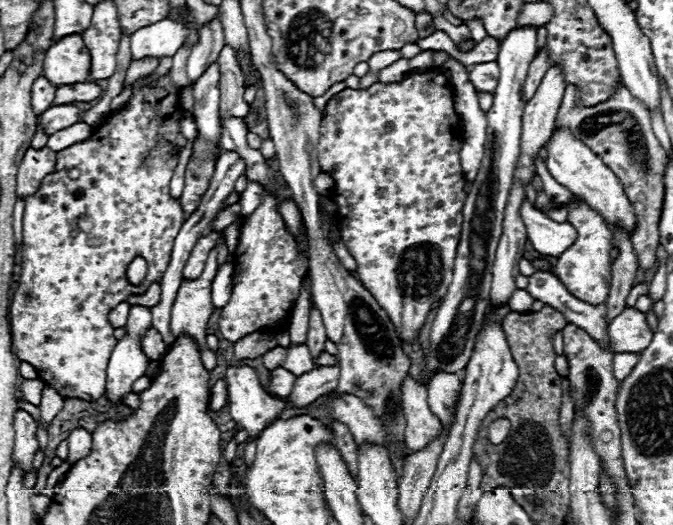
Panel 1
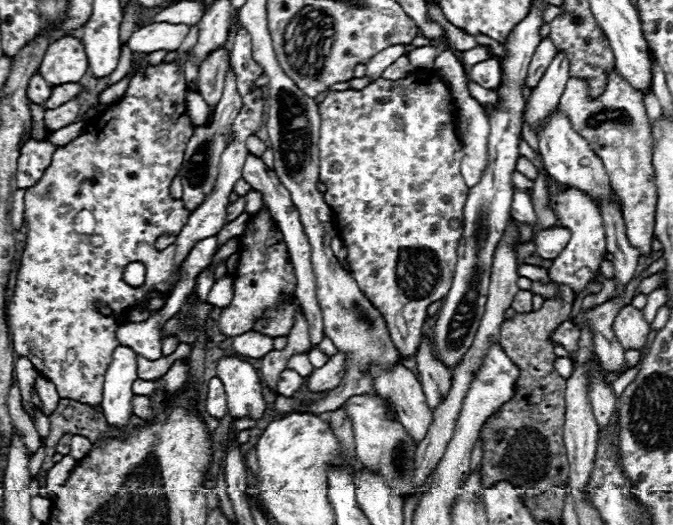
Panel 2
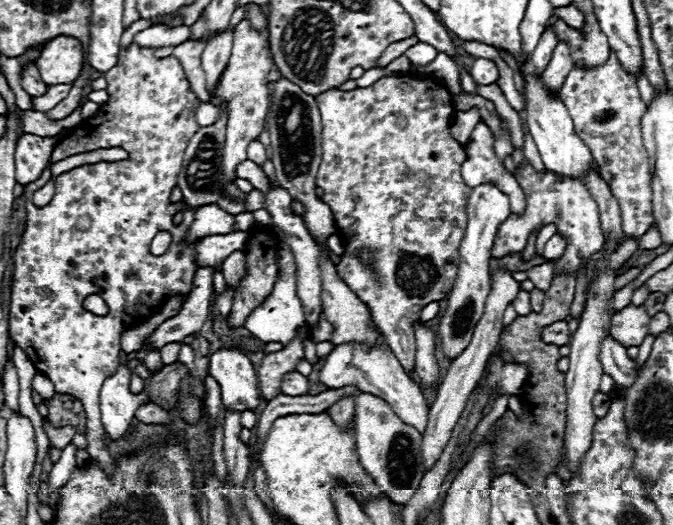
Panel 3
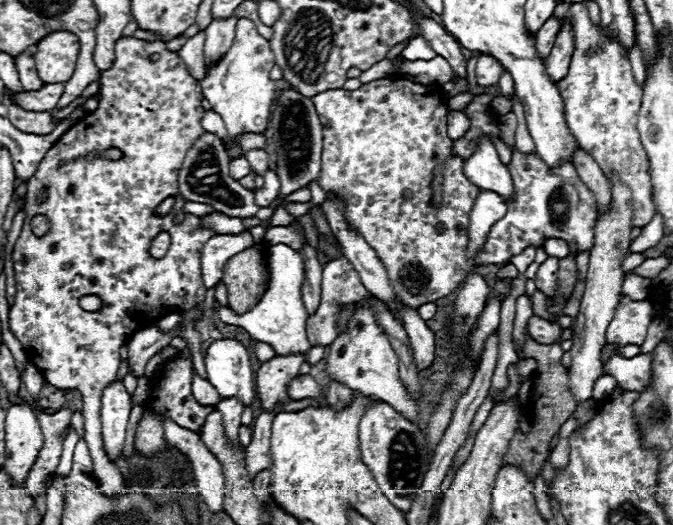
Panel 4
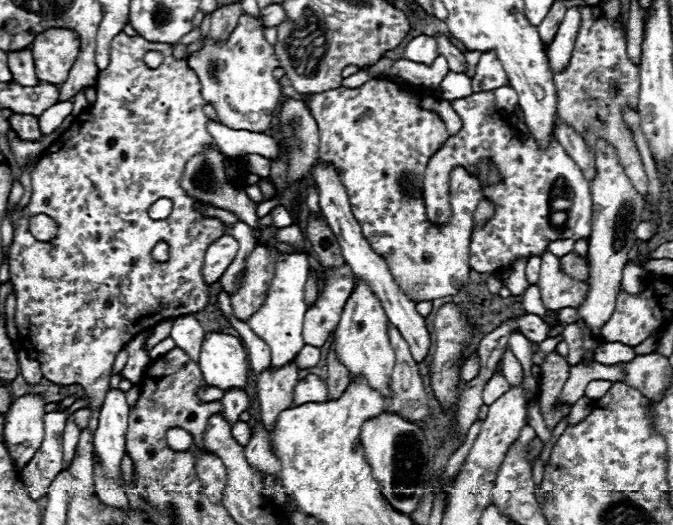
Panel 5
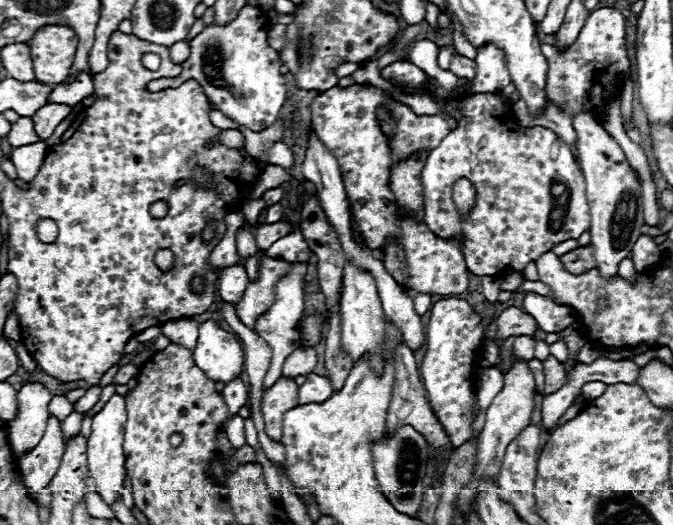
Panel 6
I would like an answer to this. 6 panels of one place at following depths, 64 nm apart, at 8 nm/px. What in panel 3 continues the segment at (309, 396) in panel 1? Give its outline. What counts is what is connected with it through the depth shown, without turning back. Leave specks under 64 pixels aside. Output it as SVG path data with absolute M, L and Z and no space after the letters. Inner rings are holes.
M382 342L374 350L368 350L366 346L358 346L358 344L334 346L332 354L326 358L324 366L318 372L318 380L326 388L340 388L346 384L356 384L362 392L374 394L374 396L382 398L384 402L388 402L388 406L392 406L394 414L408 426L414 426L420 434L426 428L426 422L428 422L426 398L424 398L418 382L414 378L410 378L410 374L404 372L404 368L392 354L390 346L386 346L386 342Z

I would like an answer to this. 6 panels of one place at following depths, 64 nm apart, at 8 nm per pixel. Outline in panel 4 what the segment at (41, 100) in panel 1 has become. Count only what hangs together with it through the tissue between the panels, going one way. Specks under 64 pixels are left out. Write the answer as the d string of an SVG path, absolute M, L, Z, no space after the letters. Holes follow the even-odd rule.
M20 54L14 60L16 60L16 68L18 68L18 74L20 74L22 88L24 90L40 90L40 86L44 86L44 82L38 78L34 58L26 56L26 54Z

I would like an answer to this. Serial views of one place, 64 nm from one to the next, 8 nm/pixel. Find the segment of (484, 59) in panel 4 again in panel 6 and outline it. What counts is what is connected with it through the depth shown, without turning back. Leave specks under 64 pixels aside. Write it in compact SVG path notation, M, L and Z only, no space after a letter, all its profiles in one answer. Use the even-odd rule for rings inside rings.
M494 44L478 48L476 56L476 76L470 82L472 92L490 92L498 94L504 86L510 84L506 56Z

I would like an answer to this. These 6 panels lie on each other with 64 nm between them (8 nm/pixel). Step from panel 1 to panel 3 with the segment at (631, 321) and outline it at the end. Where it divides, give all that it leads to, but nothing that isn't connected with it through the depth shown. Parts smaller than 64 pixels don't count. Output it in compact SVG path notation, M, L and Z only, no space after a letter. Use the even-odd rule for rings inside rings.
M628 304L624 310L616 312L610 322L610 334L618 340L624 348L640 346L642 340L648 336L648 314L644 306Z

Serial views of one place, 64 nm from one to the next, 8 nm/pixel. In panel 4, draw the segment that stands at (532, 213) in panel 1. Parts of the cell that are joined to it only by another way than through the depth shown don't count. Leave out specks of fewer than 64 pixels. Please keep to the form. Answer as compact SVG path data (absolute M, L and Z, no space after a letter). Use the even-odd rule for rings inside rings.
M486 136L480 138L472 158L464 162L464 174L472 184L484 190L494 190L506 198L514 196L512 176L508 174L508 168L500 162L492 140ZM552 238L550 244L544 244L544 250L548 256L554 256L554 258L566 258L568 256L568 244L564 240Z

